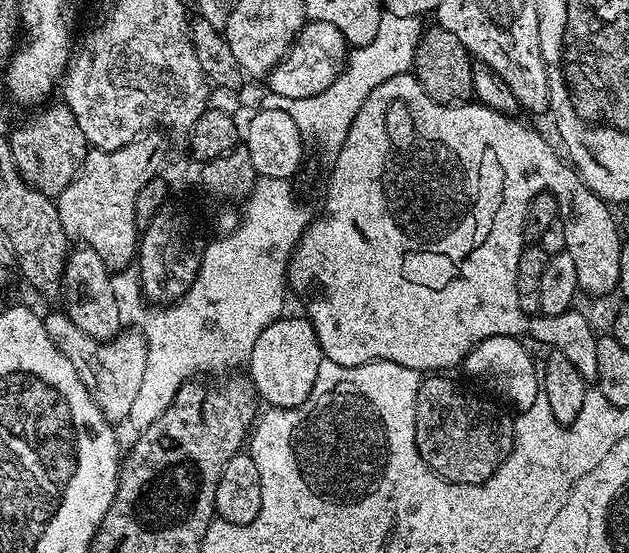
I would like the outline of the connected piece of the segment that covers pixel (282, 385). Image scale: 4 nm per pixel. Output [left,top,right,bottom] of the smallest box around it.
[249,316,325,410]

